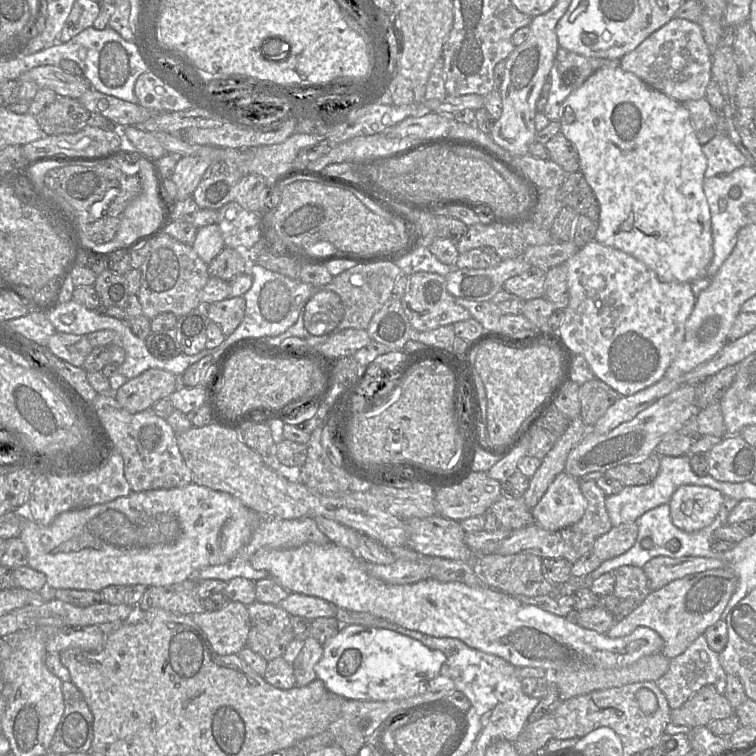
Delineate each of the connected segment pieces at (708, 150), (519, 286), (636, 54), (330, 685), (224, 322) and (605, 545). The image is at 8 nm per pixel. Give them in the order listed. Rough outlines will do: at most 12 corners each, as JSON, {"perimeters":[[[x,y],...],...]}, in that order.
{"perimeters":[[[728,134],[702,145],[705,178],[729,174],[747,164]],[[531,266],[502,289],[524,301],[544,297],[546,272]],[[677,17],[619,66],[680,103],[706,98],[712,54]],[[342,625],[317,679],[360,701],[416,696],[447,659],[385,628]],[[243,296],[228,297],[206,306],[210,322],[225,337],[242,322]],[[636,522],[601,535],[592,552],[603,562],[628,551],[636,541]]]}

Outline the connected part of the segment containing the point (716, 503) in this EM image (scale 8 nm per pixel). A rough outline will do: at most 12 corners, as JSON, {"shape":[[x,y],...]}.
{"shape":[[681,485],[670,501],[672,523],[686,532],[710,525],[719,490]]}

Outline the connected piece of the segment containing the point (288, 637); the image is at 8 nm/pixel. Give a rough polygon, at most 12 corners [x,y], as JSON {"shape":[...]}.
{"shape":[[258,601],[248,607],[246,647],[267,662],[294,639],[291,615]]}

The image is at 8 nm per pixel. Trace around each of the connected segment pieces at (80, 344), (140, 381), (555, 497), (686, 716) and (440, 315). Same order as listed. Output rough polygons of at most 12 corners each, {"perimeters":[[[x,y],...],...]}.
{"perimeters":[[[57,331],[48,348],[82,367],[93,350],[86,335]],[[150,368],[123,384],[115,399],[126,411],[168,398],[181,376]],[[563,471],[531,511],[557,531],[578,522],[586,506],[579,479]],[[706,685],[671,723],[695,728],[735,714],[724,694]],[[409,276],[401,303],[412,328],[430,331],[471,318],[445,276]]]}

